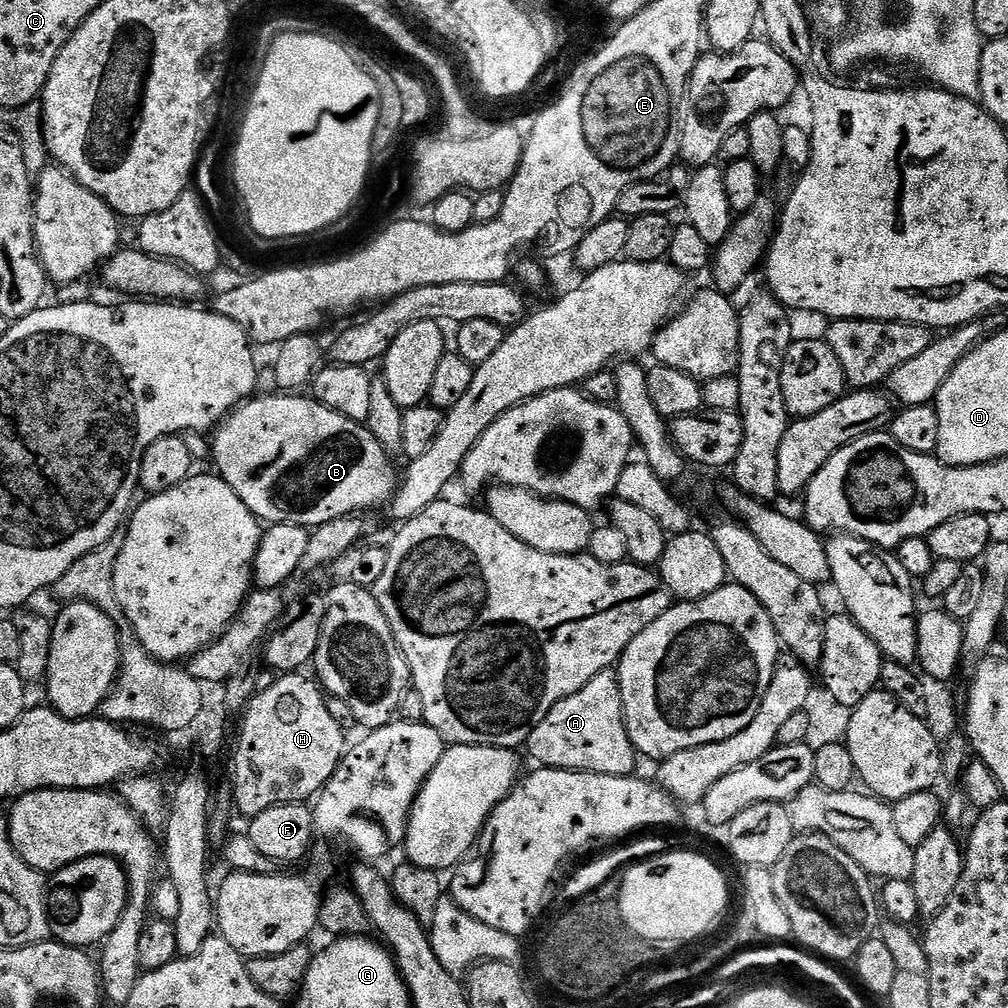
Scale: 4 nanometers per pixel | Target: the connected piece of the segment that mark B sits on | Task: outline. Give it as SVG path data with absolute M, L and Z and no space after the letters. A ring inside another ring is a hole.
M260 394L255 398L249 398L235 410L229 412L216 425L214 435L216 437L212 440L212 460L216 463L217 469L215 468L215 471L221 480L225 480L228 483L230 490L234 490L234 494L238 494L238 498L242 498L242 502L246 502L246 506L255 514L257 520L268 526L274 524L297 524L311 530L322 526L322 522L334 522L334 518L339 516L364 514L367 508L376 508L379 504L381 506L387 505L396 493L398 468L396 472L395 466L392 465L393 457L378 442L378 438L374 438L374 434L370 434L367 426L359 420L351 420L326 406L322 406L317 400L311 399L304 394Z

